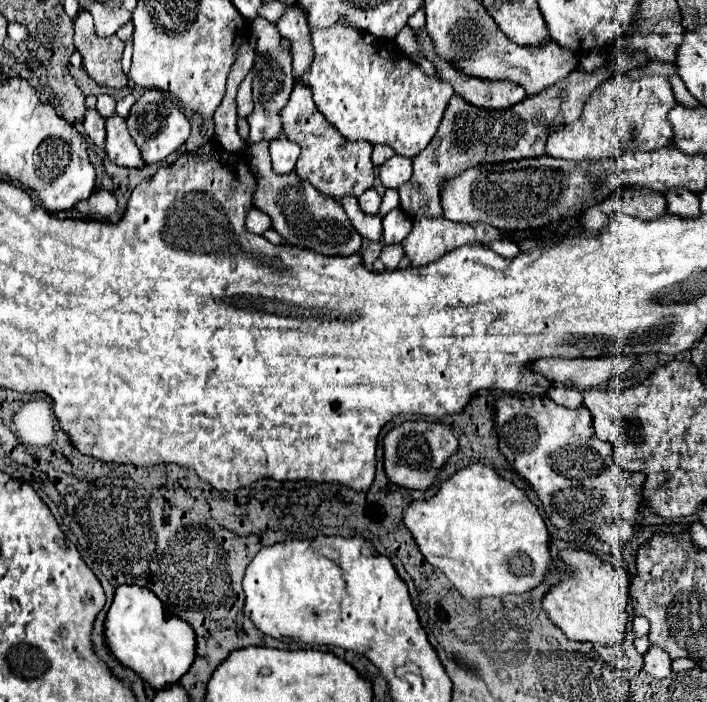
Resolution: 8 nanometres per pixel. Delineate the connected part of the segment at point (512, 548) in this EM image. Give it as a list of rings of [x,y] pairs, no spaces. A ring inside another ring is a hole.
[[[482,464],[460,468],[454,472],[454,476],[440,484],[432,498],[408,504],[402,512],[402,520],[412,532],[424,558],[434,568],[444,572],[464,598],[522,594],[538,586],[550,568],[548,530],[538,514],[538,508],[512,482],[504,480],[492,468]]]

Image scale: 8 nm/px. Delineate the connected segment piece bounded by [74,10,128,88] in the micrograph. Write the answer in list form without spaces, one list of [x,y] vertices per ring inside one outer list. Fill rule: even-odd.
[[[80,10],[74,20],[74,46],[82,54],[84,68],[92,80],[114,88],[128,84],[120,66],[124,42],[118,36],[96,36],[92,16],[86,10]]]

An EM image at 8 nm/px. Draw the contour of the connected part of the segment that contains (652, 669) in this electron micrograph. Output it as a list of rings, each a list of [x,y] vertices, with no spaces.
[[[650,646],[644,654],[644,670],[652,678],[666,678],[672,672],[670,662],[670,656],[660,646]]]

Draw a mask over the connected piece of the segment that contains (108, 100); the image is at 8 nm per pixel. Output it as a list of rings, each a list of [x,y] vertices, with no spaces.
[[[100,94],[98,102],[96,102],[96,110],[106,118],[114,114],[114,98],[110,94]]]

